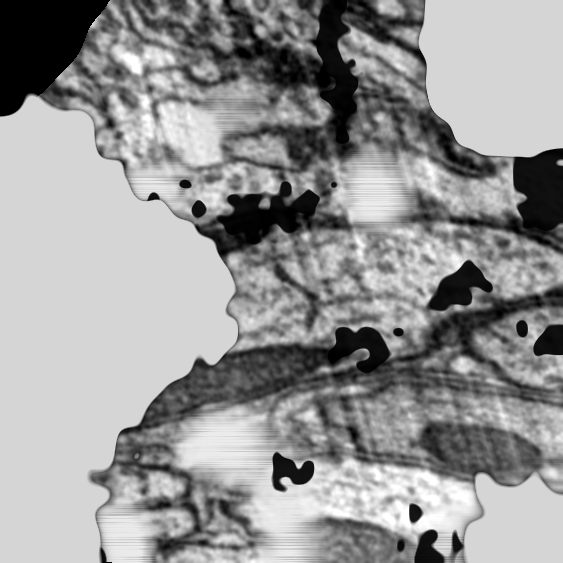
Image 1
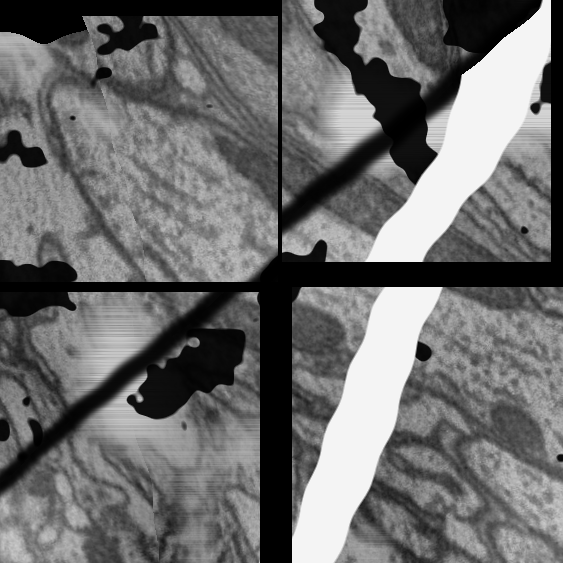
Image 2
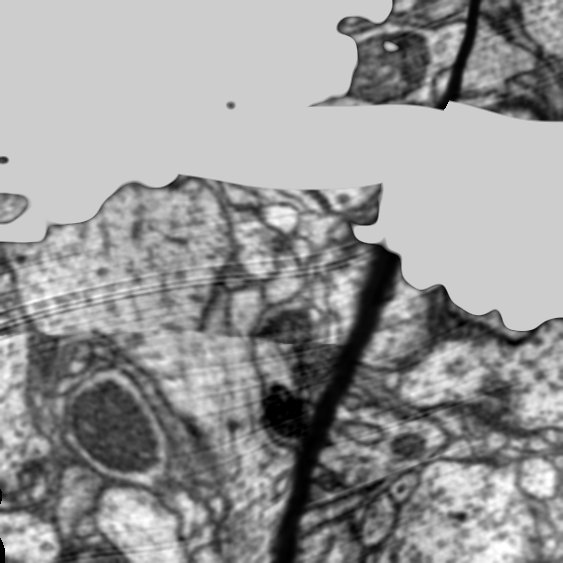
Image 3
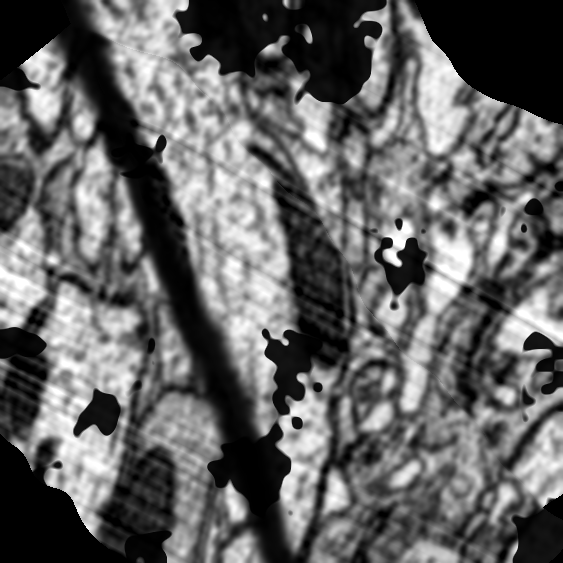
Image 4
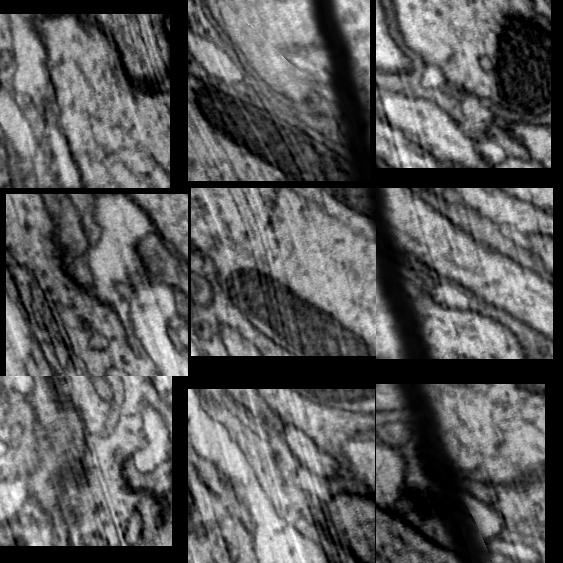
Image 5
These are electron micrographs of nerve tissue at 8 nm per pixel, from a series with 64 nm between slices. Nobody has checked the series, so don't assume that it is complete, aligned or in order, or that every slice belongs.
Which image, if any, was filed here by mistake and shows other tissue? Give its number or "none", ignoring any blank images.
3

